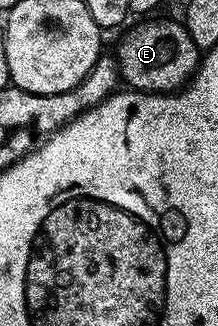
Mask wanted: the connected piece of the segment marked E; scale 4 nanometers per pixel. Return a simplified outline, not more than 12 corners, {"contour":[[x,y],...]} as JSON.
{"contour":[[179,19],[133,23],[114,51],[138,92],[174,92],[201,48]]}

